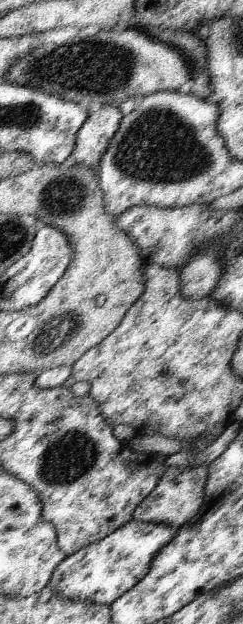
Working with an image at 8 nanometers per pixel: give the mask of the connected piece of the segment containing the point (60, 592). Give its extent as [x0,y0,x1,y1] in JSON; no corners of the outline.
[48,520,177,606]

